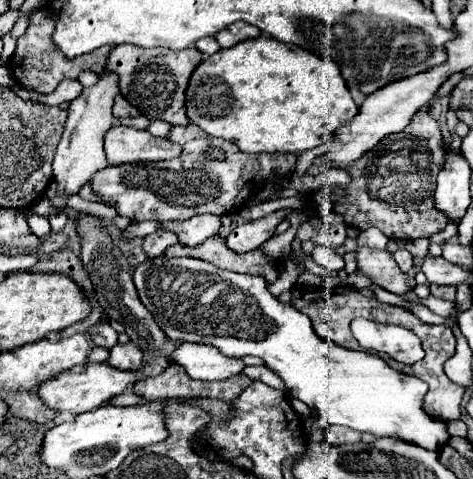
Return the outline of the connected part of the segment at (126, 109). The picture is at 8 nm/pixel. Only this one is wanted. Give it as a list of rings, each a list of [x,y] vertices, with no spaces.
[[[120,94],[114,98],[112,112],[114,112],[116,118],[120,118],[120,116],[138,116],[140,114],[138,108],[134,108],[132,104],[128,104],[128,100],[124,100],[124,96],[120,96]]]

